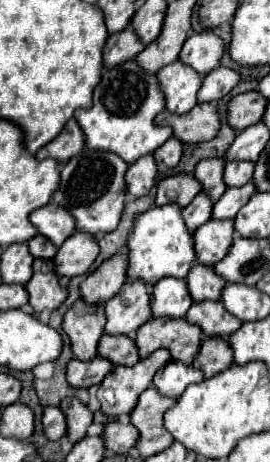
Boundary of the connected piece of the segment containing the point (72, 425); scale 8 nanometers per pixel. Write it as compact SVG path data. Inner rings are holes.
M63 399L59 407L61 407L61 411L65 413L65 419L67 419L65 437L71 443L77 443L79 439L83 439L87 435L87 429L93 421L93 413L85 405L81 405L77 399Z

